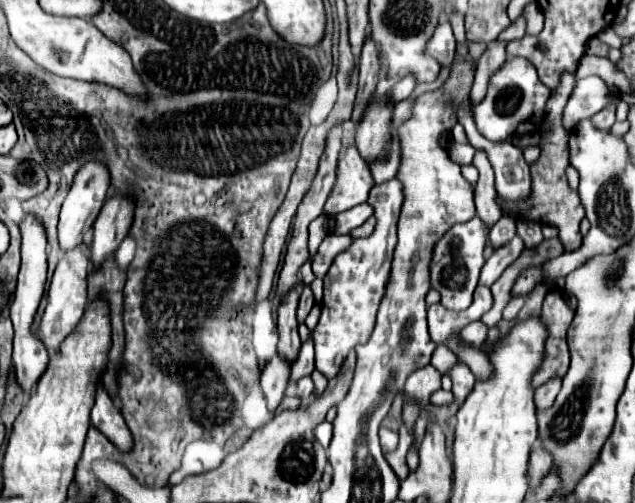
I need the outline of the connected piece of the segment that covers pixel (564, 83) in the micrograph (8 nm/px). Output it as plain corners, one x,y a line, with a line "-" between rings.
565,75
561,79
561,85
553,91
551,99
547,101
547,115
545,115
545,123
551,125
551,133
547,133
541,139
541,157
537,163
533,163
531,167
531,179
533,179
533,191
525,201
519,203
503,203
499,199
499,205
503,209
513,209
517,213
517,217
521,219
529,219
529,221
537,221
537,223
547,223
547,225
555,225
558,229
558,237
563,241
567,251
575,251
577,247
581,247
581,233
579,233
579,223
585,217
585,209
579,201
579,195
575,191
569,189
566,177
566,168
569,166
569,133
563,131
561,127
561,113
563,107
571,95
575,87
575,79
571,75

